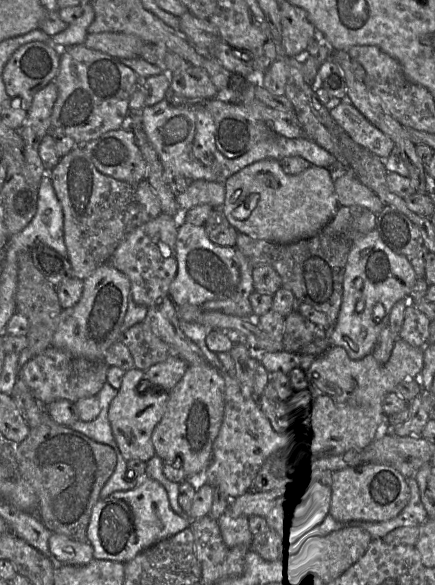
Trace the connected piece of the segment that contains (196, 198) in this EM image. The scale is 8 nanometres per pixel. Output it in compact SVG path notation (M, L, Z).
M193 180L184 193L175 195L175 201L183 212L203 204L221 209L224 200L224 183L206 180Z

